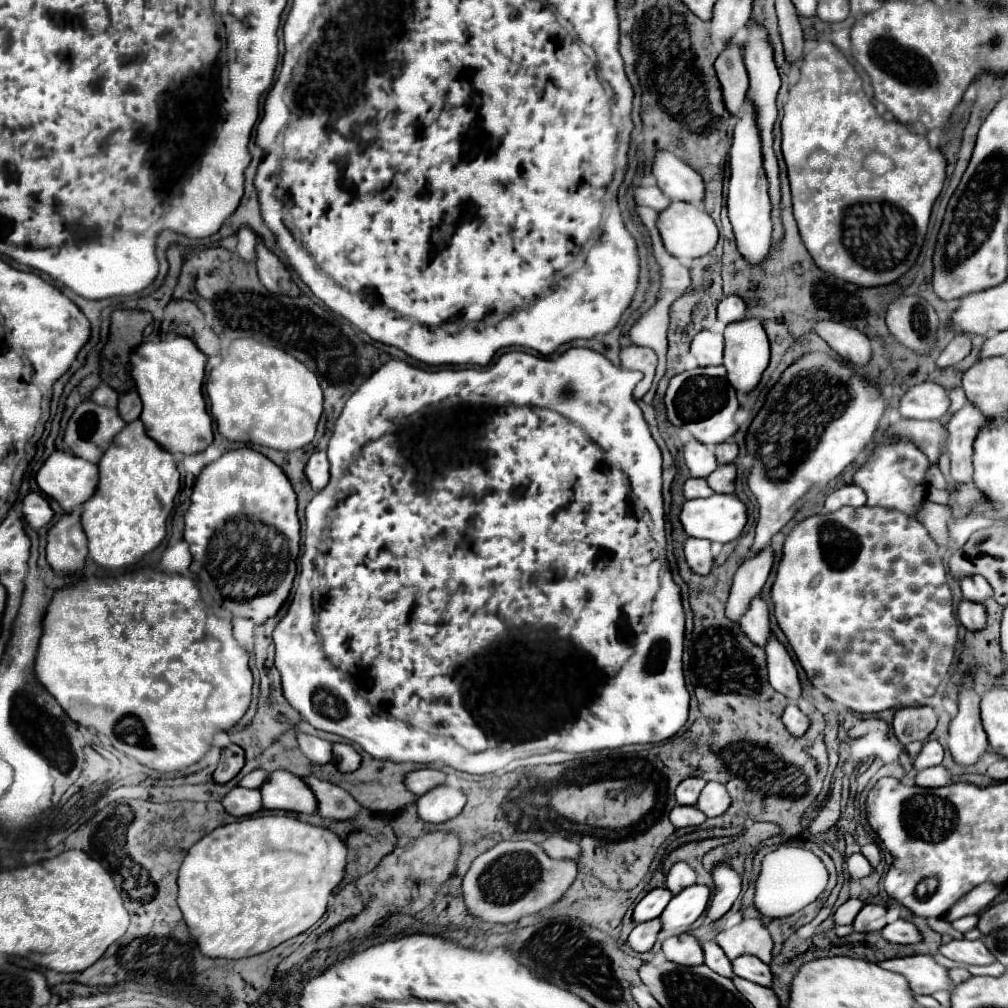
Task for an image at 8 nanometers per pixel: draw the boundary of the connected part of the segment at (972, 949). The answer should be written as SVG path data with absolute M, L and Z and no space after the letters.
M969 939L949 941L947 945L941 945L939 951L947 959L953 959L953 961L965 963L965 965L991 965L991 963L995 963L993 953L979 939L977 941L969 941Z

